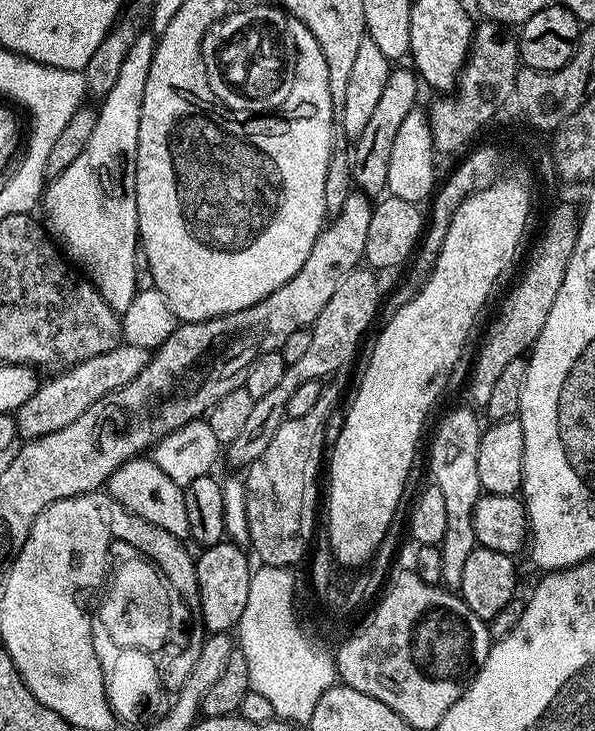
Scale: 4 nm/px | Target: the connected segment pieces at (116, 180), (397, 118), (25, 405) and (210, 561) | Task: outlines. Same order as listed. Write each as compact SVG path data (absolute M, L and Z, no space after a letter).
M148 34L139 36L126 62L122 62L122 75L118 77L118 82L114 82L114 90L110 90L110 94L99 101L96 113L98 126L94 126L94 134L90 142L86 142L86 150L82 150L82 154L78 154L78 158L74 158L74 162L70 162L70 166L66 166L62 174L55 177L42 193L42 209L48 215L46 227L49 233L62 245L67 259L82 269L83 275L91 280L105 302L118 314L122 314L126 306L134 302L137 293L134 274L134 254L138 251L136 151L142 98L146 94L146 78L150 74L153 51L153 37Z
M396 66L389 71L386 78L386 86L382 86L382 95L378 97L378 103L366 130L355 137L354 147L351 149L352 158L352 183L359 191L369 198L376 198L387 189L386 174L390 170L390 150L394 146L394 137L397 136L406 114L418 107L416 95L422 89L421 81L411 67Z
M123 342L112 352L98 354L94 358L86 358L80 364L61 371L53 380L48 380L39 385L30 398L21 400L20 407L16 409L17 433L25 441L36 440L39 436L49 436L51 432L62 430L70 426L75 420L81 419L91 404L103 401L117 392L122 386L134 382L138 374L148 364L150 359L149 349L142 346L130 346Z
M229 542L210 544L203 549L201 556L195 557L196 585L200 591L200 621L209 633L231 633L242 618L242 610L246 610L246 598L250 590L252 572L248 568L248 560L240 548Z

